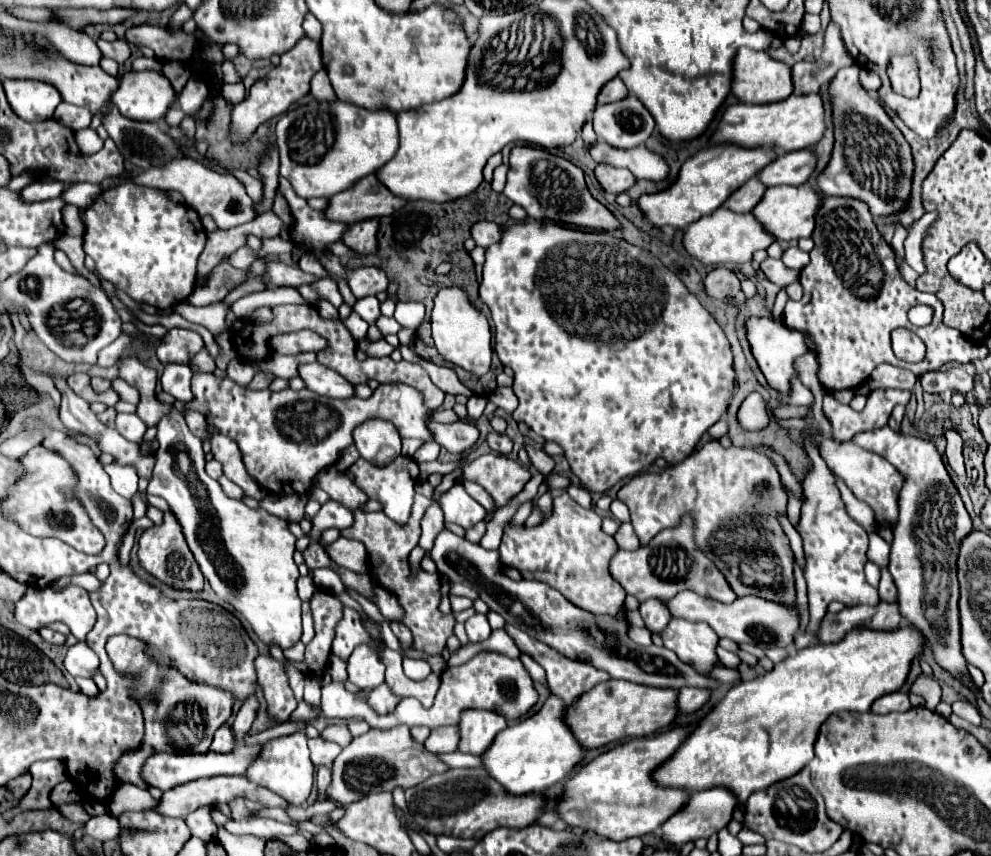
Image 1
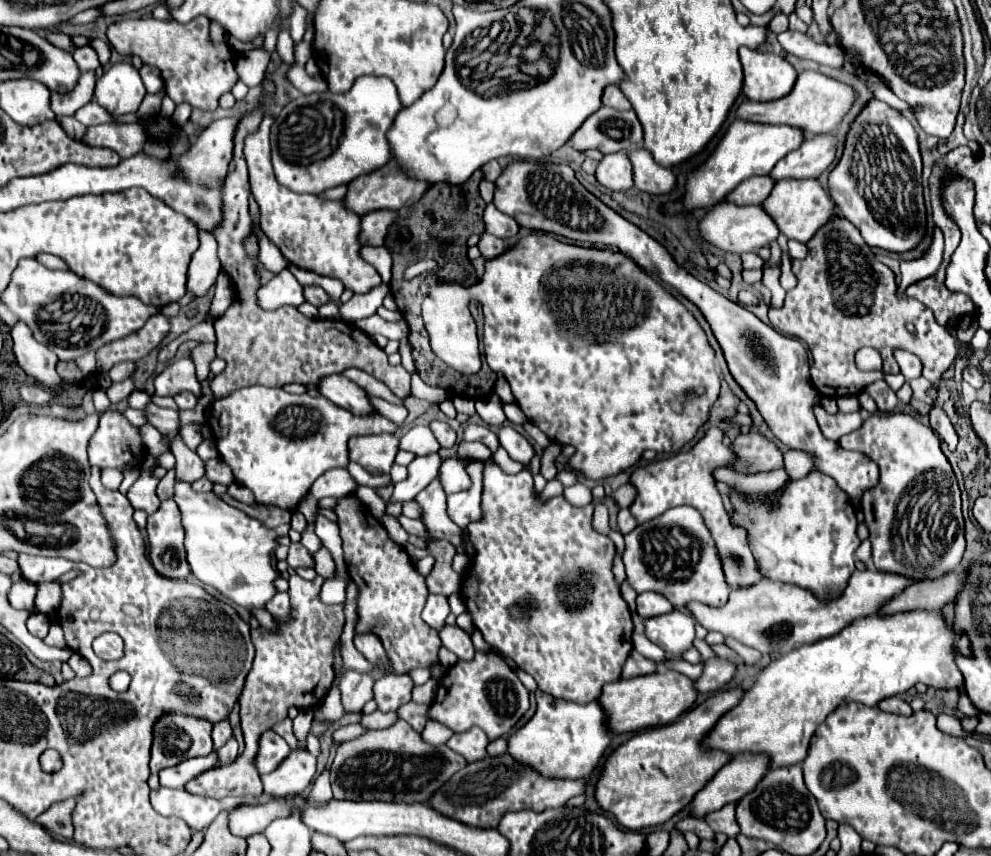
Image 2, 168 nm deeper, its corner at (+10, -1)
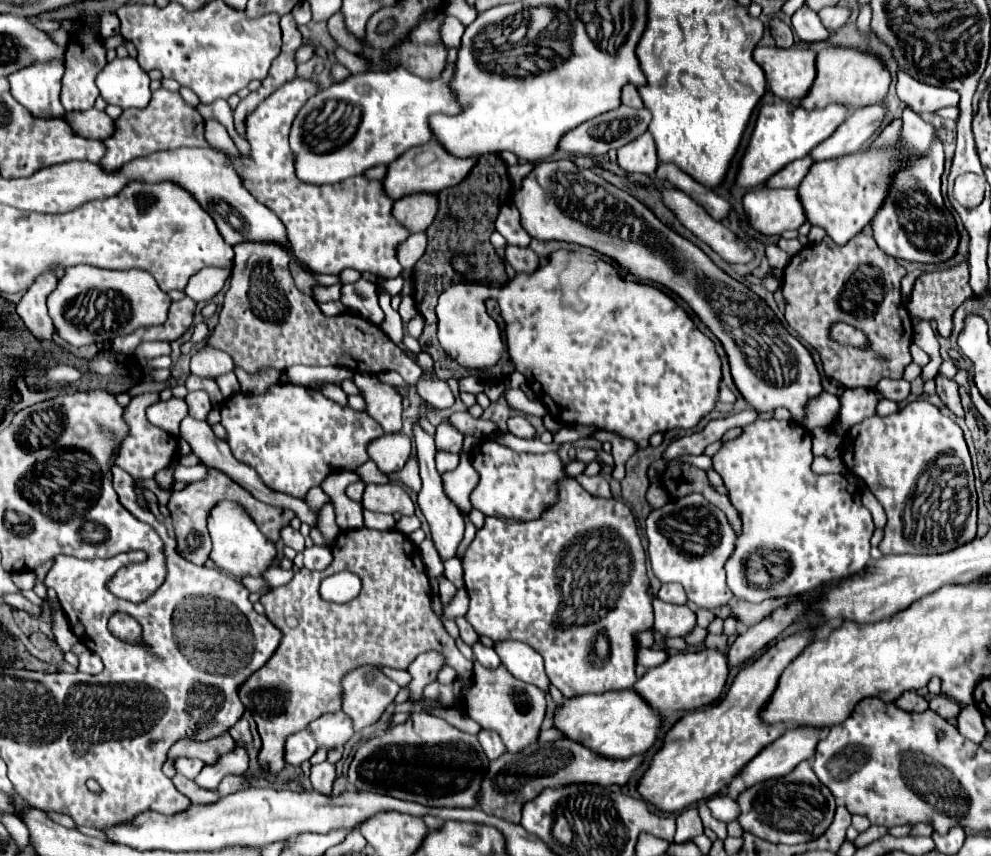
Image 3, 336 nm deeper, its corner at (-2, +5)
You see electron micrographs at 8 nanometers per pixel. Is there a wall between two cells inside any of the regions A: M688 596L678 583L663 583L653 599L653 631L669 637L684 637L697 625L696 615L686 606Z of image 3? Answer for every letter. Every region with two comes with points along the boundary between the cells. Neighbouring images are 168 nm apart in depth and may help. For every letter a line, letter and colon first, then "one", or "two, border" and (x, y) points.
A: two, border (657, 596), (666, 602), (685, 604)

